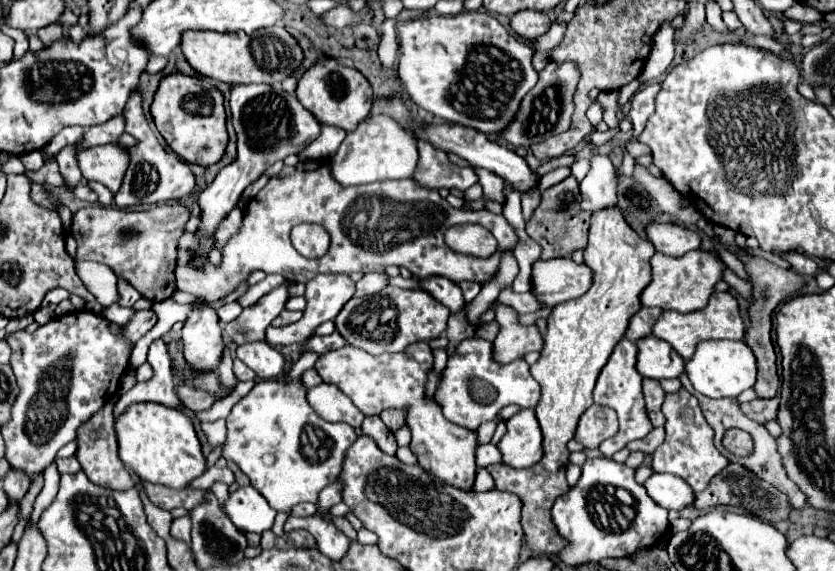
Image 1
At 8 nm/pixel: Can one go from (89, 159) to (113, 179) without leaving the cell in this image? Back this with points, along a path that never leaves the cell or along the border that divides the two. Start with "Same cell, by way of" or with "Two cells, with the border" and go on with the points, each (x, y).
Same cell, by way of (91, 173)

